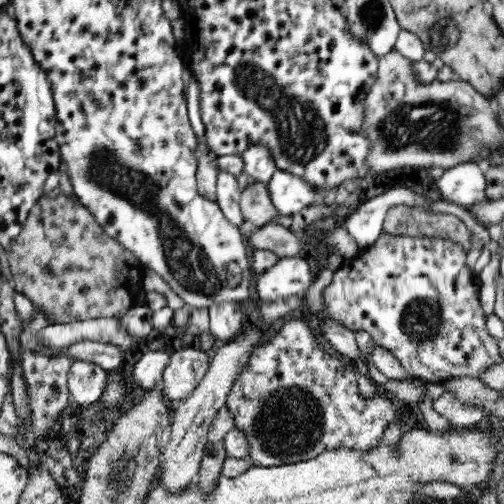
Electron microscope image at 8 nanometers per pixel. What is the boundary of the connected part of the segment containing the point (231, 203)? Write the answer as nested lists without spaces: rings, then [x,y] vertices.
[[[218,170],[215,201],[219,204],[224,216],[240,229],[244,222],[244,217],[242,217],[239,205],[241,190],[236,181],[237,176]]]

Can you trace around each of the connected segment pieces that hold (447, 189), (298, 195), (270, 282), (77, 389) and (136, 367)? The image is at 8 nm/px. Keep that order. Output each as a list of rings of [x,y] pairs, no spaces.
[[[463,163],[445,171],[435,184],[447,200],[456,204],[474,205],[487,198],[484,167],[476,163]]]
[[[278,170],[267,183],[270,198],[278,214],[294,214],[306,206],[332,206],[337,204],[338,187],[316,188],[300,176]]]
[[[300,255],[285,256],[259,274],[256,292],[264,301],[284,301],[291,296],[304,294],[312,280],[314,271],[308,259]]]
[[[76,359],[67,376],[70,395],[82,405],[93,403],[104,394],[109,371],[92,361]]]
[[[165,351],[142,352],[142,356],[132,365],[134,386],[147,391],[154,383],[162,381],[169,356]]]

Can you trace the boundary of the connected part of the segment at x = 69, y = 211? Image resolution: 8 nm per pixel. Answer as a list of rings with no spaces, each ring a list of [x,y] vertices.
[[[60,191],[59,195],[55,194],[53,197],[50,197],[43,192],[28,211],[28,216],[21,226],[22,230],[20,230],[20,234],[16,236],[16,240],[12,240],[12,246],[7,248],[8,266],[12,275],[12,280],[14,280],[15,291],[17,294],[21,294],[28,300],[31,300],[32,304],[35,306],[35,310],[41,312],[51,324],[82,322],[94,320],[94,318],[120,318],[136,303],[135,297],[143,291],[142,276],[143,269],[146,266],[140,262],[140,259],[138,259],[132,251],[124,249],[124,246],[122,246],[118,240],[115,240],[104,231],[102,225],[96,221],[96,217],[88,210],[88,207],[82,204],[82,201],[78,199],[76,193],[73,192],[72,194],[66,195]]]

